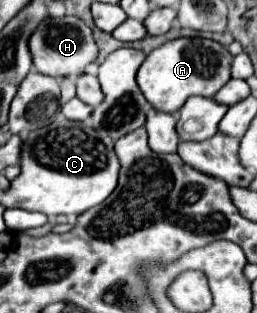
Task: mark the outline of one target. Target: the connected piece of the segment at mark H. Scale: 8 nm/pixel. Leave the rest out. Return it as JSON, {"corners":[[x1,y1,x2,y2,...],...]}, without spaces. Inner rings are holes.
{"corners":[[52,17,46,23,42,23,30,37,30,51,34,55,34,69,58,81,64,77,76,79,82,73,86,73,88,65,98,61,98,45,94,41,92,29,78,17,62,17,62,19]]}

